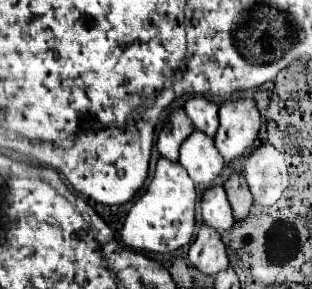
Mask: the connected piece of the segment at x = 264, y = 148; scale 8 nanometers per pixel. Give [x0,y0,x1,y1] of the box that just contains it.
[245,143,289,205]

